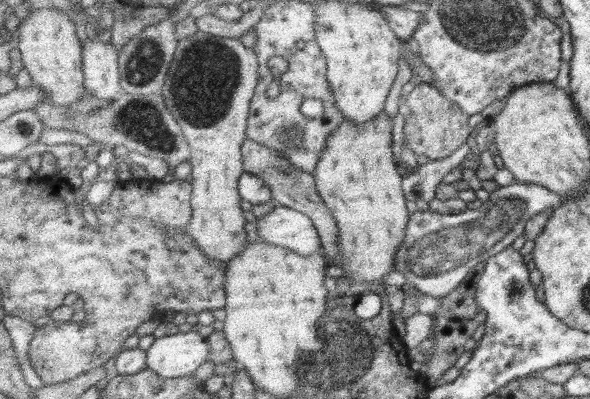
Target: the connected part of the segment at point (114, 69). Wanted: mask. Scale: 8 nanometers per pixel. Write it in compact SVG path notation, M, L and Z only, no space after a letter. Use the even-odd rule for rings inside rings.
M88 40L84 45L87 90L100 100L116 102L125 93L122 86L121 54L112 41Z

